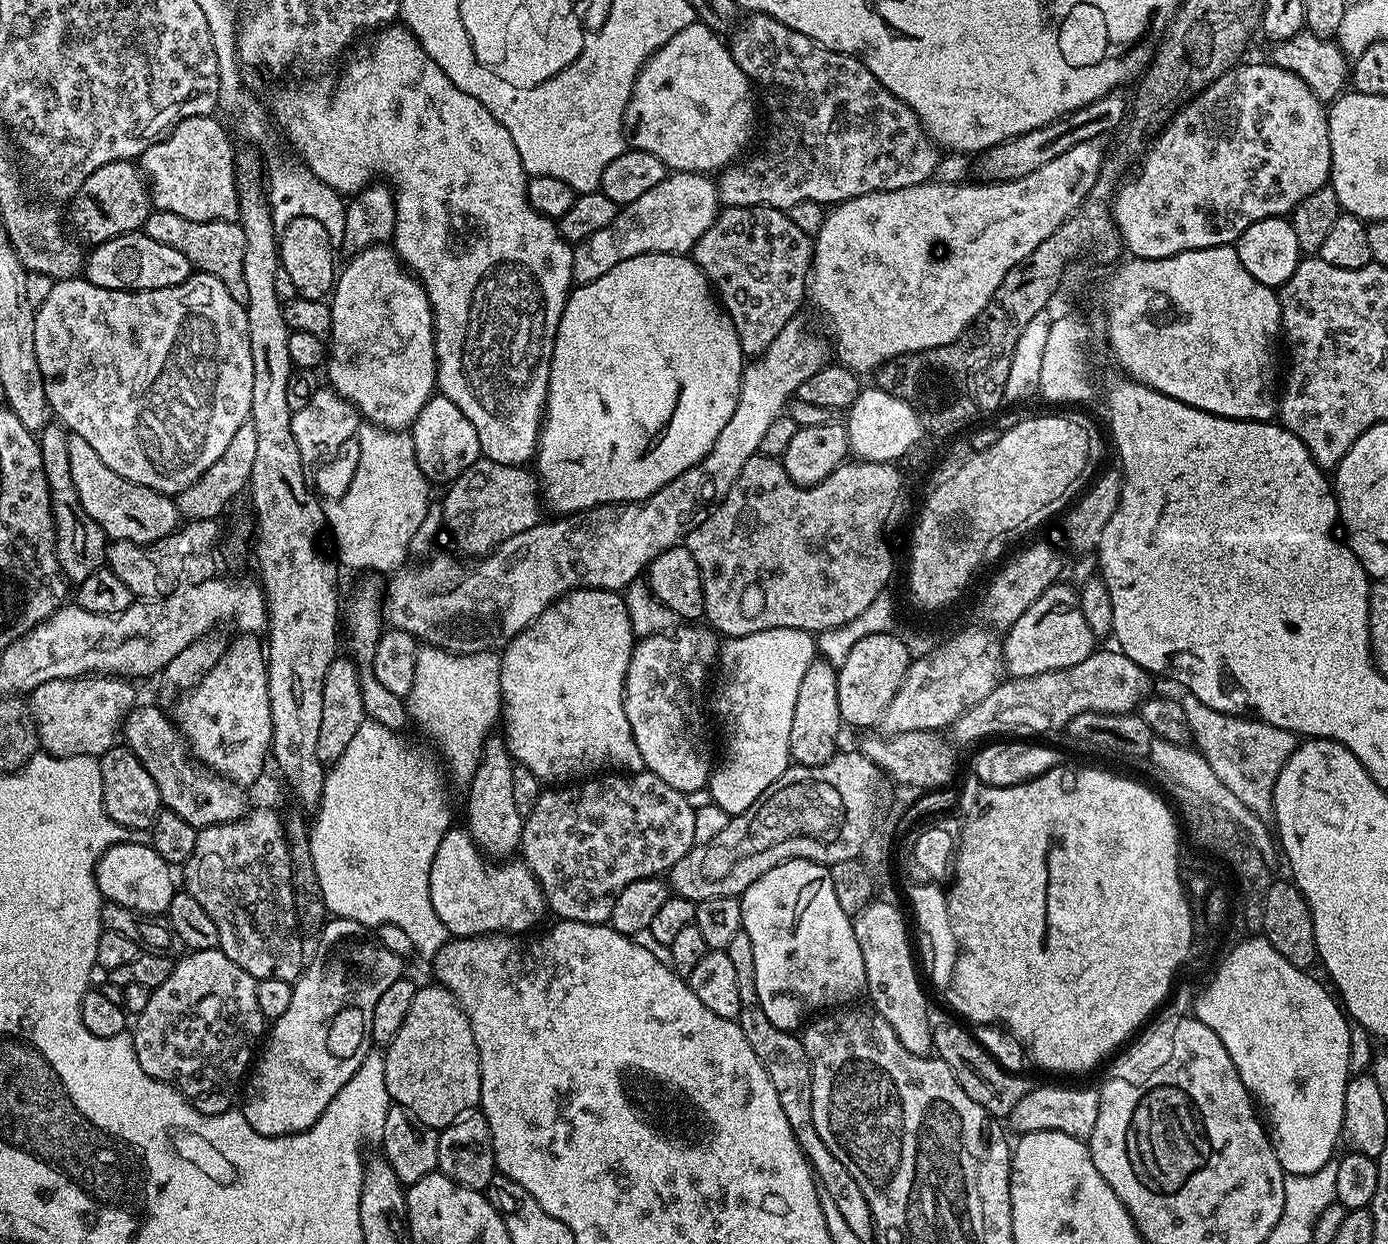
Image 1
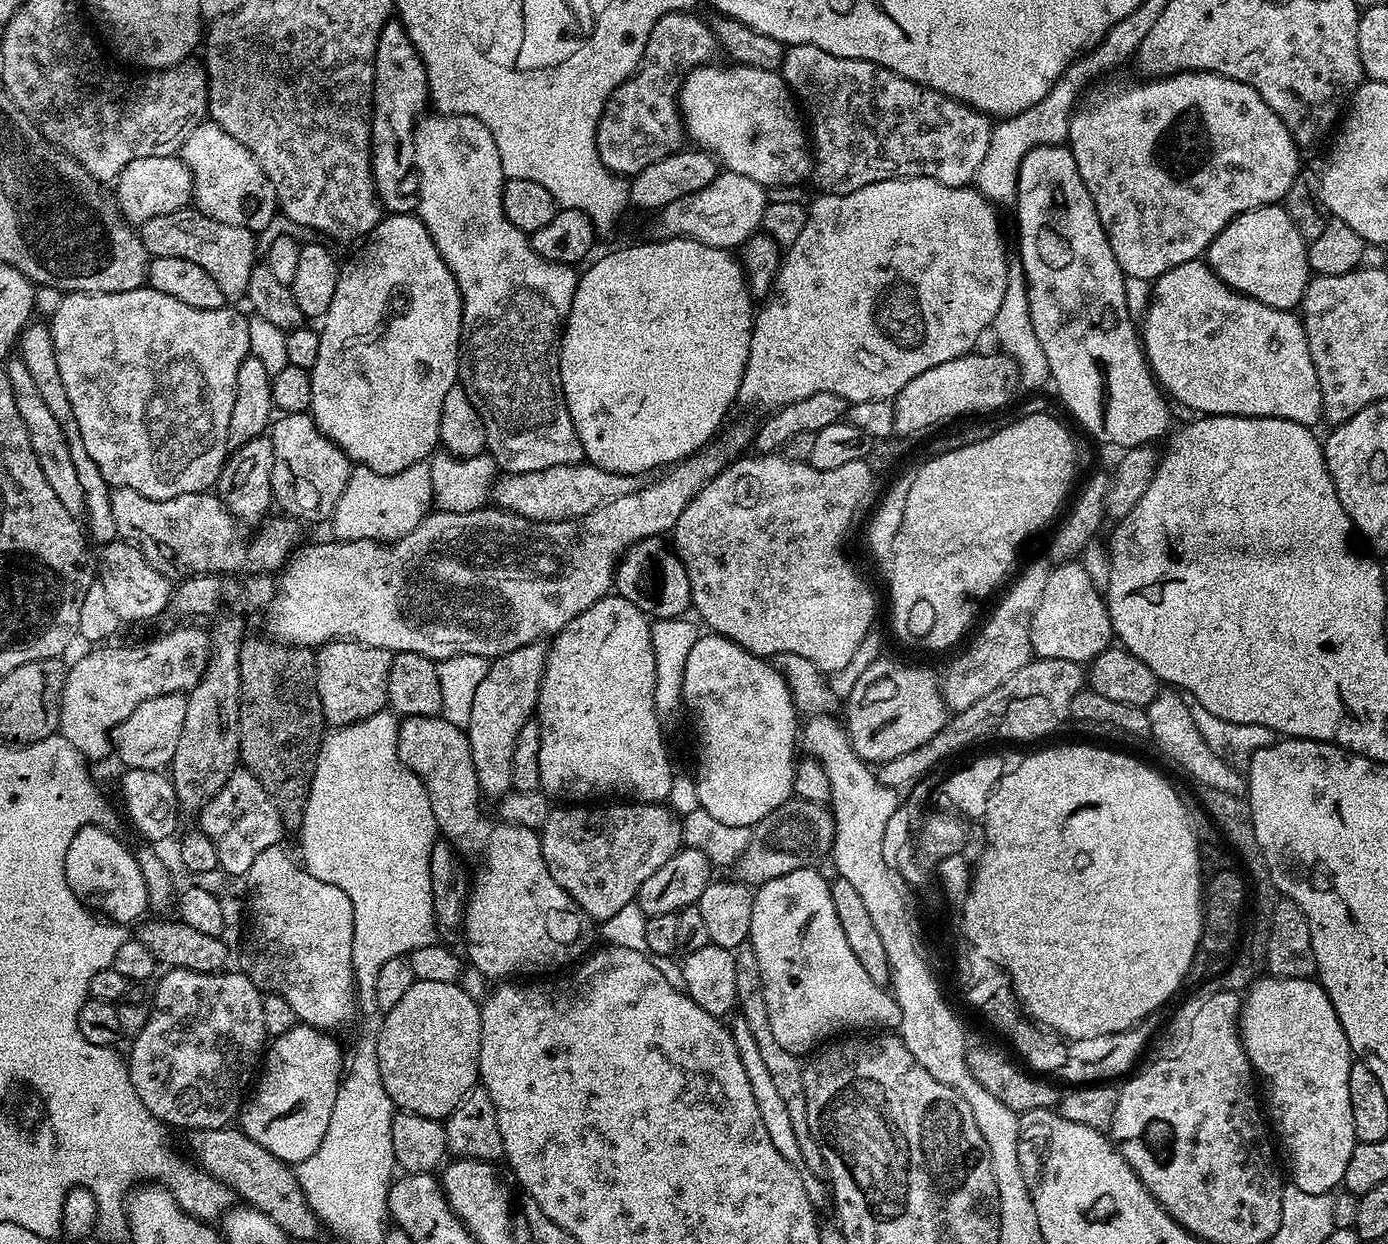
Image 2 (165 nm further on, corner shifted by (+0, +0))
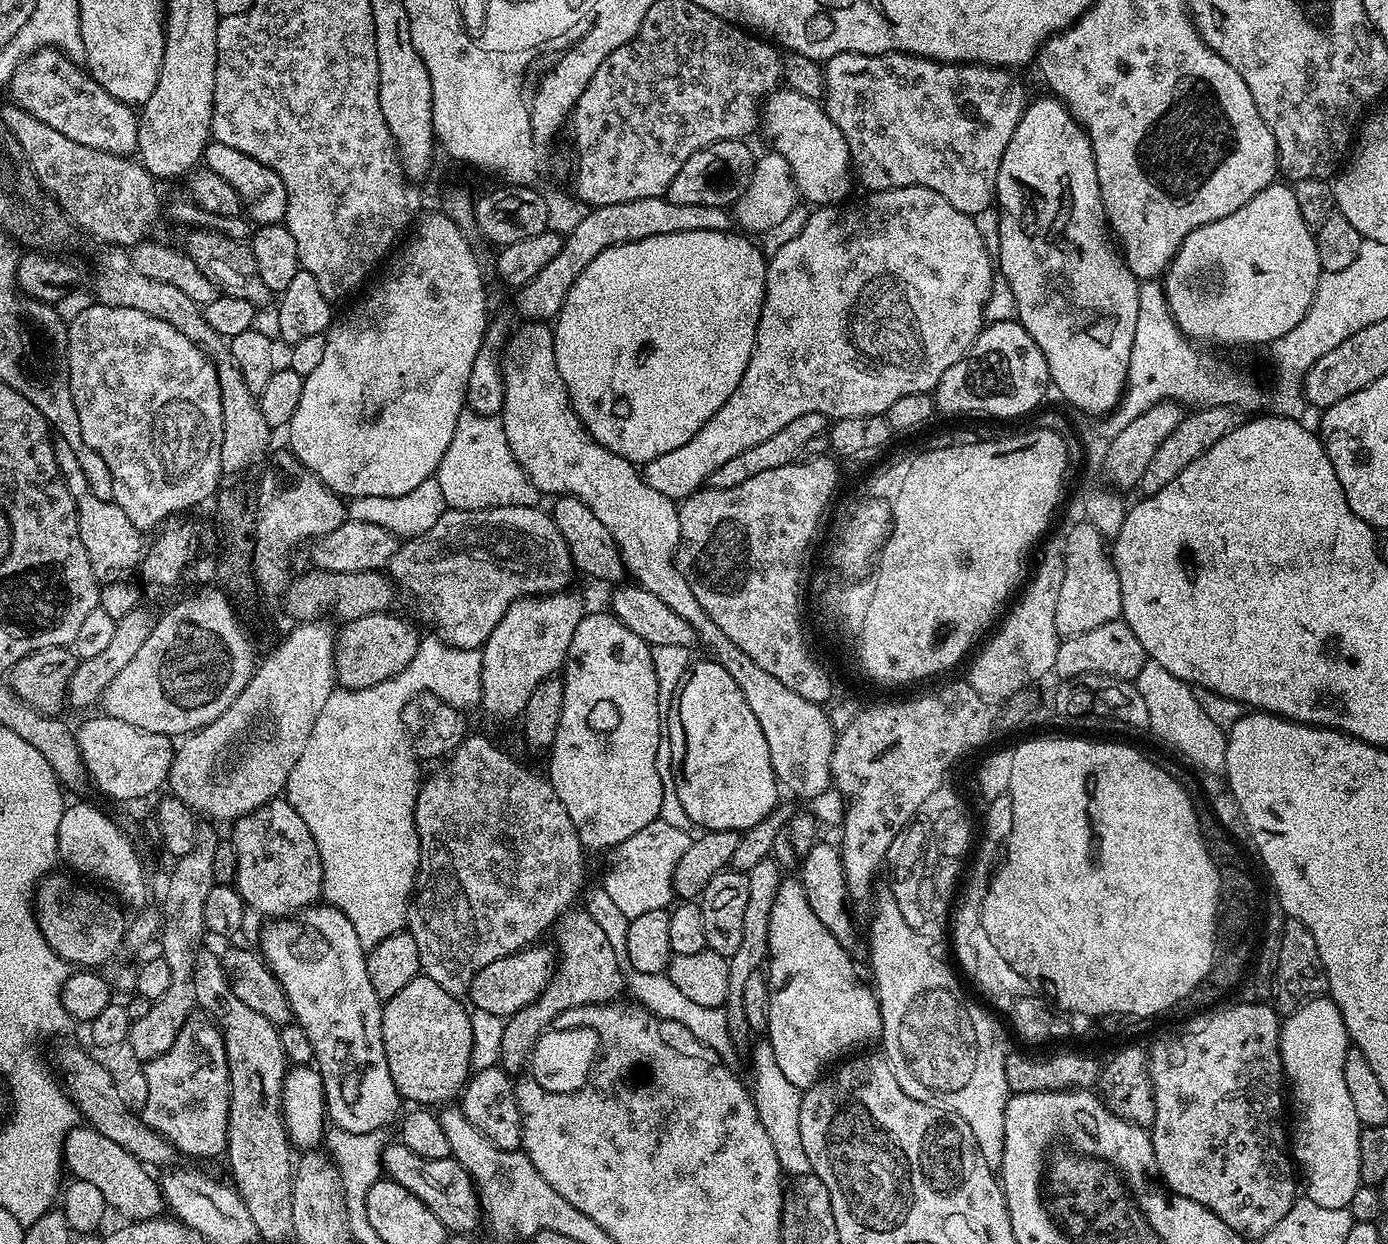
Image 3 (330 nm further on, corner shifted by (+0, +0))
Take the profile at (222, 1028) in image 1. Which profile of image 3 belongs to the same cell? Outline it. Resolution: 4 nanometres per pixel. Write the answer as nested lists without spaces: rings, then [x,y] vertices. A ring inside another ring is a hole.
[[[193,1015],[182,1026],[174,1046],[158,1058],[147,1061],[144,1068],[144,1112],[142,1119],[172,1143],[181,1157],[216,1156],[228,1147],[228,1118],[232,1110],[232,1079],[228,1076],[228,1059],[219,1028],[203,1015]]]

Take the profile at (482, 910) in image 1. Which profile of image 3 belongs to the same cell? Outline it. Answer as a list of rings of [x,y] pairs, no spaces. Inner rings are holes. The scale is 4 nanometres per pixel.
[[[569,910],[561,913],[554,925],[558,963],[556,974],[533,1004],[528,1004],[504,1021],[502,1050],[499,1067],[509,1074],[516,1074],[529,1063],[535,1043],[541,1035],[555,1025],[566,1010],[587,1004],[607,1004],[615,1001],[624,988],[622,966],[614,956],[609,939],[597,922],[585,910]],[[560,951],[560,956],[559,952]]]

